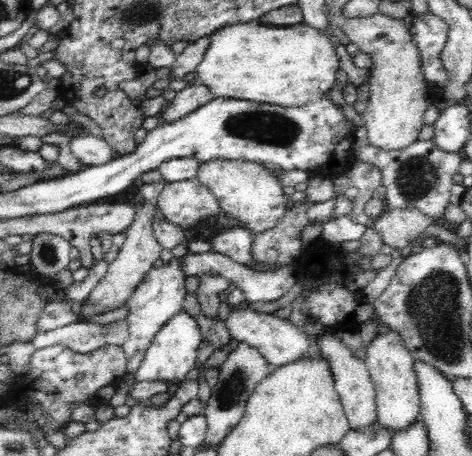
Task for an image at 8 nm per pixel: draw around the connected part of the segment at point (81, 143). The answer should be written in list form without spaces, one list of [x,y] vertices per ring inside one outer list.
[[[93,134],[78,136],[70,139],[69,149],[85,166],[104,165],[110,160],[118,157],[112,154],[114,151],[109,143],[104,139]]]

